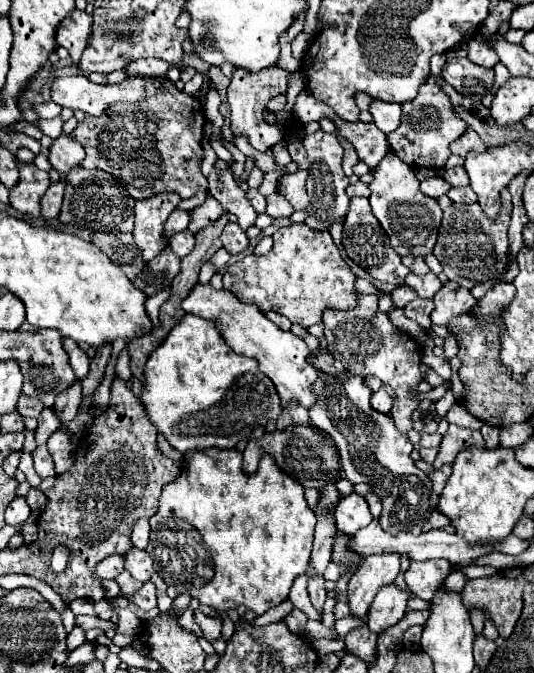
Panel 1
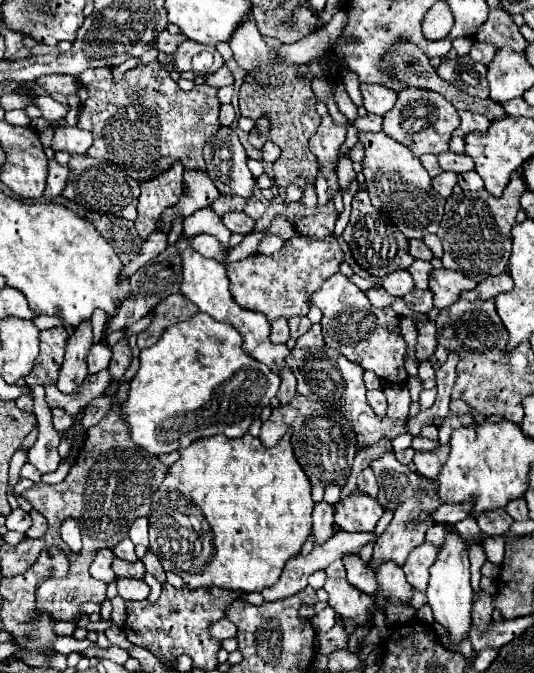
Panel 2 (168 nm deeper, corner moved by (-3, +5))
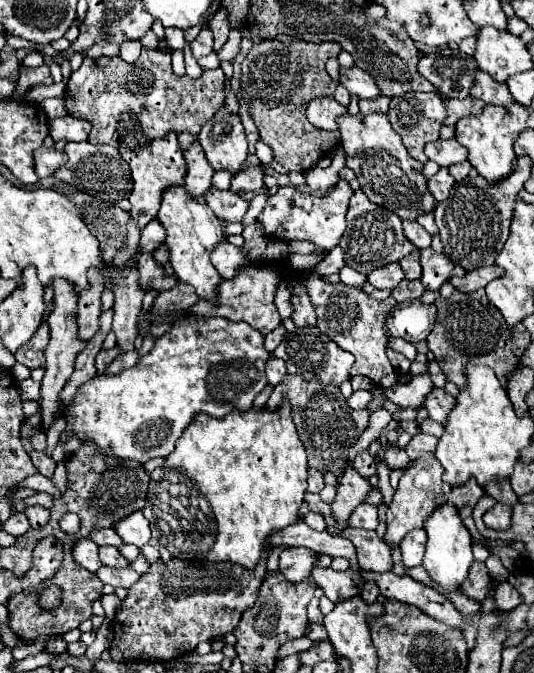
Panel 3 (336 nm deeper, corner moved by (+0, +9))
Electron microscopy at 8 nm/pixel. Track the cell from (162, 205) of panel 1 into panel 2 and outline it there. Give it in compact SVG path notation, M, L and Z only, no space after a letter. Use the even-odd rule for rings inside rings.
M176 162L172 168L166 172L150 178L150 180L140 180L140 198L138 198L138 218L136 218L136 230L140 238L144 240L150 232L156 230L156 222L160 214L176 204L180 198L180 192L184 190L184 166Z

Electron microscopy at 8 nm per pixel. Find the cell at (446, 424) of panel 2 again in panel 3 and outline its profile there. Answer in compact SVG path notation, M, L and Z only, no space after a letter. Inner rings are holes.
M433 388L423 406L427 408L429 418L433 418L433 420L439 422L439 424L445 424L445 420L447 420L447 416L449 416L449 412L453 410L453 404L455 404L455 402L457 402L457 400L455 400L453 396L449 396L443 388Z

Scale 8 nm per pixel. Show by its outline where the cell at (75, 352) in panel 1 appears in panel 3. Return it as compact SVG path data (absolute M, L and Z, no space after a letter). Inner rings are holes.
M111 348L111 350L101 350L99 354L97 354L97 358L95 358L95 366L97 366L97 370L101 372L115 356L119 354L119 350L117 348Z

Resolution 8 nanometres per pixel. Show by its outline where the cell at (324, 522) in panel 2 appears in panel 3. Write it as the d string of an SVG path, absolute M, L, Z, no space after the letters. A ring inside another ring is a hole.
M309 470L309 486L307 486L307 492L313 492L313 494L319 494L323 490L325 482L323 482L323 474L317 472L317 470Z

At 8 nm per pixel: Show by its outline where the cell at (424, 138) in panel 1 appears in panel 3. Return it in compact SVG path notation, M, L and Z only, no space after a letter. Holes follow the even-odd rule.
M407 92L405 96L391 98L387 116L389 116L389 122L393 124L395 132L401 136L409 154L413 158L417 158L419 162L425 162L427 156L425 156L423 148L427 142L439 140L439 130L441 130L447 114L445 114L445 102L435 92Z

